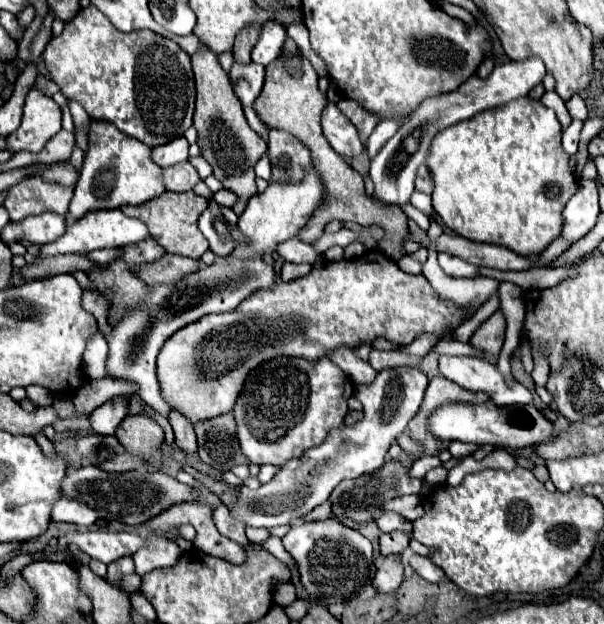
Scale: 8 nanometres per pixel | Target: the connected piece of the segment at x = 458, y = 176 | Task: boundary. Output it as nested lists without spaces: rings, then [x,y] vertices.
[[[519,98],[441,130],[431,144],[427,166],[435,182],[433,208],[453,232],[473,242],[509,248],[523,256],[539,256],[559,238],[563,230],[563,208],[579,184],[569,170],[569,154],[561,148],[561,124],[555,112],[529,98]]]

